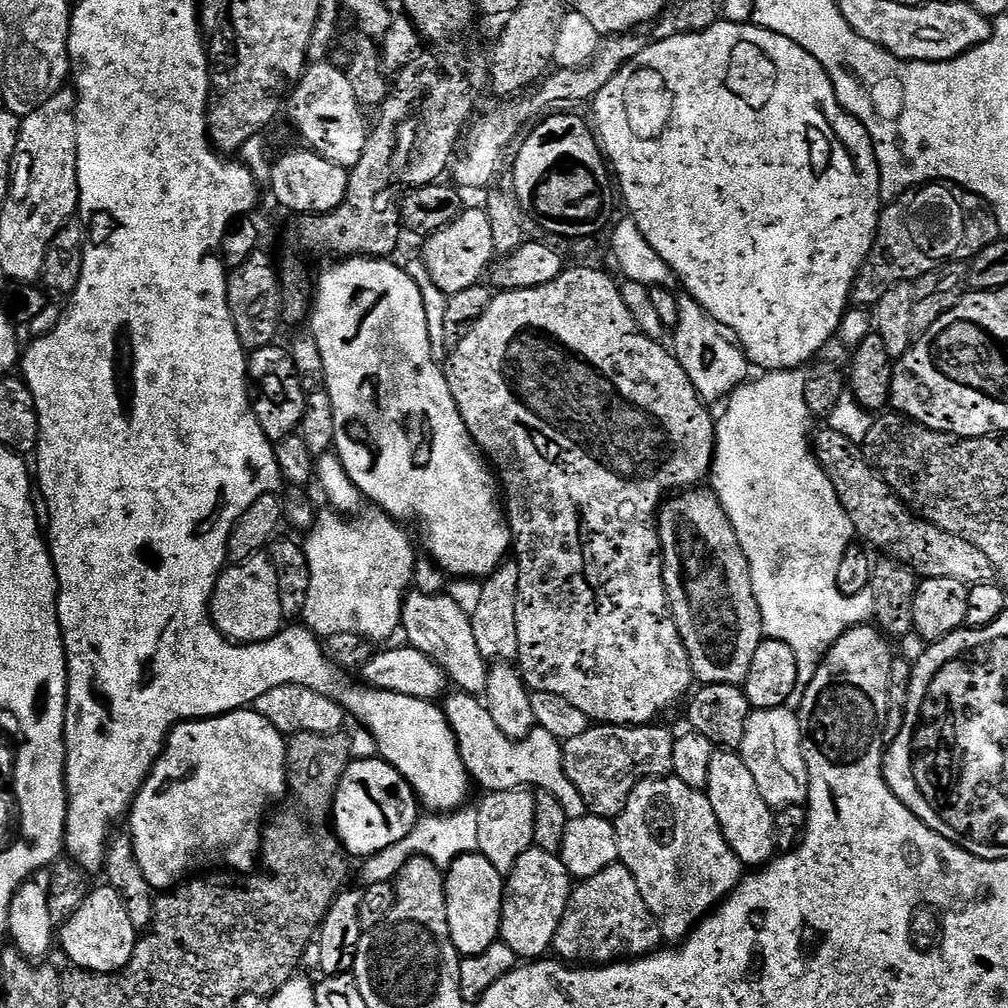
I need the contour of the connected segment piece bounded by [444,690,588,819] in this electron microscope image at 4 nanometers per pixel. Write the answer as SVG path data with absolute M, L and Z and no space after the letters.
M462 690L451 693L444 702L451 728L459 742L465 771L489 793L535 788L558 797L569 819L587 815L588 807L565 772L563 741L542 727L536 727L522 740L509 738L494 720L491 711L475 695Z

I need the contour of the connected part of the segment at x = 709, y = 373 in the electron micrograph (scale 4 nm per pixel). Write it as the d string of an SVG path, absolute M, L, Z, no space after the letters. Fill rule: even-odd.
M679 299L679 322L674 329L673 355L688 371L692 384L700 392L700 399L727 401L732 393L750 379L750 361L747 352L740 347L736 335L724 324L713 318L697 300Z

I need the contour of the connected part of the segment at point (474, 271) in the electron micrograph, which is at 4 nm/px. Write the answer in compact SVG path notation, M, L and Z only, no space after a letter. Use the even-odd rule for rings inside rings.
M469 207L450 226L427 237L424 244L423 267L432 275L434 282L449 297L470 286L481 283L493 267L495 250L493 227L483 207Z

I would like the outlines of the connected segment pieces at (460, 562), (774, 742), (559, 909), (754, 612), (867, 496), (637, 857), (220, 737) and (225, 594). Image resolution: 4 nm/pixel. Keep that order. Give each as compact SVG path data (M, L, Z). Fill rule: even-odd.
M348 258L343 262L333 263L336 264L333 268L326 269L320 276L320 285L317 286L316 292L314 288L314 311L310 316L310 321L312 320L310 332L317 346L322 350L324 388L332 400L336 424L334 448L340 461L343 462L347 476L365 499L370 498L380 507L377 509L381 513L391 516L397 522L417 520L420 523L420 528L424 531L424 540L428 543L428 552L436 559L435 567L441 573L449 577L456 576L455 578L487 578L509 559L514 548L512 526L508 523L506 508L502 503L502 492L489 461L472 443L472 435L468 432L466 422L456 405L445 369L432 352L426 302L423 301L417 277L412 272L411 274L403 272L398 265L391 264L392 262L388 258Z
M785 706L753 711L738 749L739 756L754 774L760 792L776 810L786 809L792 804L807 805L809 800L810 779L806 748L804 752L806 728L805 725L804 728L800 725L799 718L790 709L791 707Z
M533 846L517 859L516 868L506 880L500 940L510 946L521 961L538 960L552 952L552 943L568 909L568 898L573 887L573 877L569 876L557 853Z
M684 490L668 504L668 517L663 518L665 529L676 528L676 544L667 545L664 582L672 602L672 614L680 637L692 659L692 675L701 685L743 685L751 673L754 654L766 639L764 618L760 613L758 598L752 585L752 571L746 554L738 542L738 534L722 506L722 502L711 490Z
M829 426L823 430L824 433L814 440L816 459L831 478L855 535L859 539L861 536L865 545L873 544L881 548L886 552L884 554L899 560L924 578L958 578L958 582L969 586L990 584L997 579L995 560L982 554L974 542L958 534L950 534L925 520L923 515L913 512L876 471L861 445L844 434L836 433Z
M661 774L655 778L643 780L637 788L632 790L631 795L628 796L626 810L618 817L616 835L620 842L620 860L625 868L638 870L642 898L646 898L646 906L650 906L653 912L656 913L663 939L668 942L683 941L705 916L709 915L717 906L723 904L736 891L746 872L745 865L741 864L740 859L734 854L732 843L729 842L722 830L718 814L714 812L714 806L708 797L707 791L686 786L686 782L676 779L675 775L672 774Z
M241 710L225 716L211 716L209 720L177 724L130 809L130 839L144 881L153 890L171 890L193 874L203 873L200 872L203 868L251 873L262 856L264 815L271 804L278 803L289 792L288 745L285 737L270 721L262 718L262 714Z
M259 554L252 556L248 561L233 563L231 566L225 567L224 571L220 573L220 580L215 586L210 611L212 623L216 625L223 636L228 637L229 640L235 643L255 646L263 640L273 640L286 624L276 565L267 555Z

